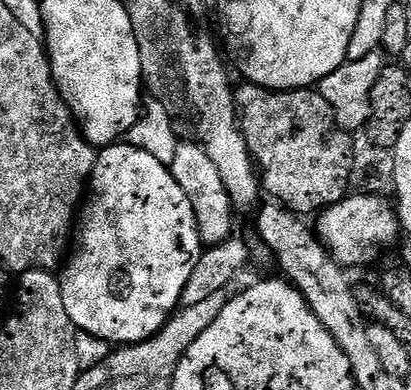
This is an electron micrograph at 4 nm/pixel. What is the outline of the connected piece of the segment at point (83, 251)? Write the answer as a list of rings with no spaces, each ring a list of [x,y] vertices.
[[[123,141],[102,148],[95,156],[89,190],[73,231],[67,268],[65,263],[63,275],[58,276],[61,297],[65,297],[65,309],[73,325],[112,345],[152,339],[182,304],[185,285],[189,285],[193,265],[197,265],[204,247],[199,240],[193,205],[181,193],[181,185],[171,176],[168,164]]]

